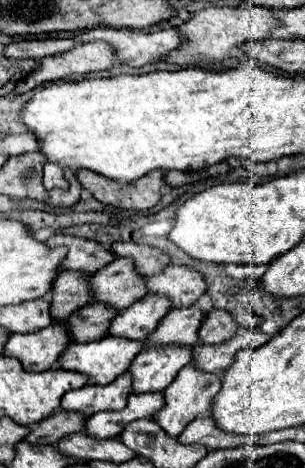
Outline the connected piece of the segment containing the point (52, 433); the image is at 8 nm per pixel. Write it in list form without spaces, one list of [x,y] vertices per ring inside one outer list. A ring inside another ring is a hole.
[[[58,411],[42,419],[40,423],[32,425],[25,440],[36,445],[53,445],[64,435],[84,431],[84,421],[84,415],[64,415],[64,411]]]

